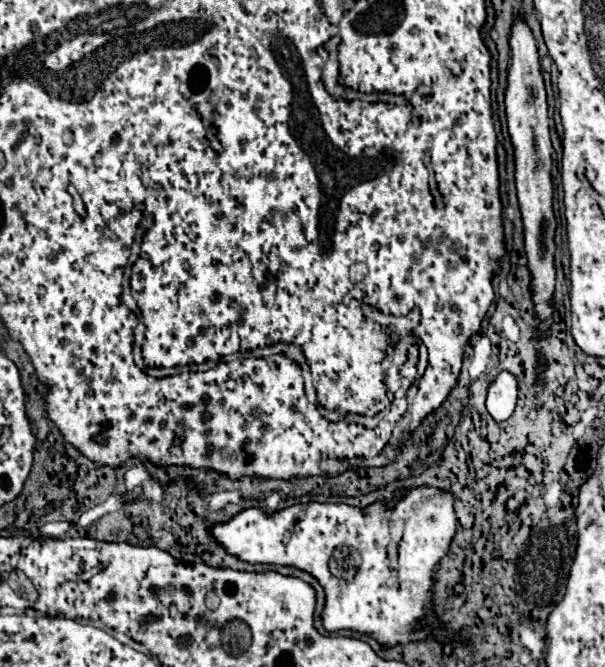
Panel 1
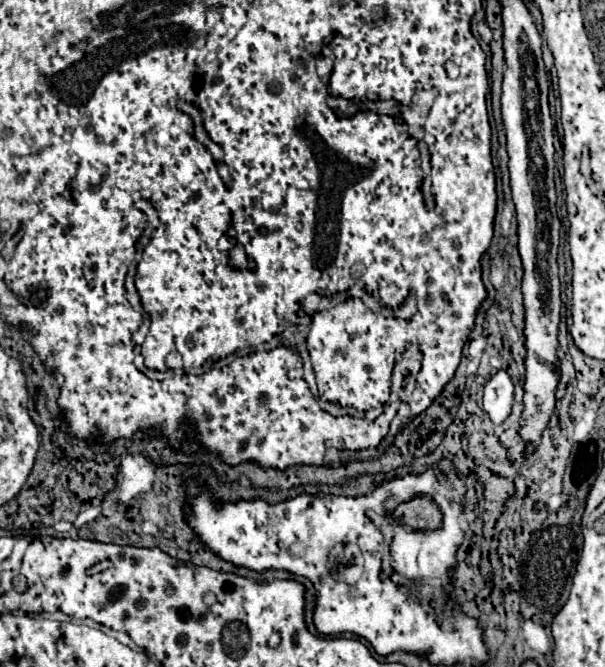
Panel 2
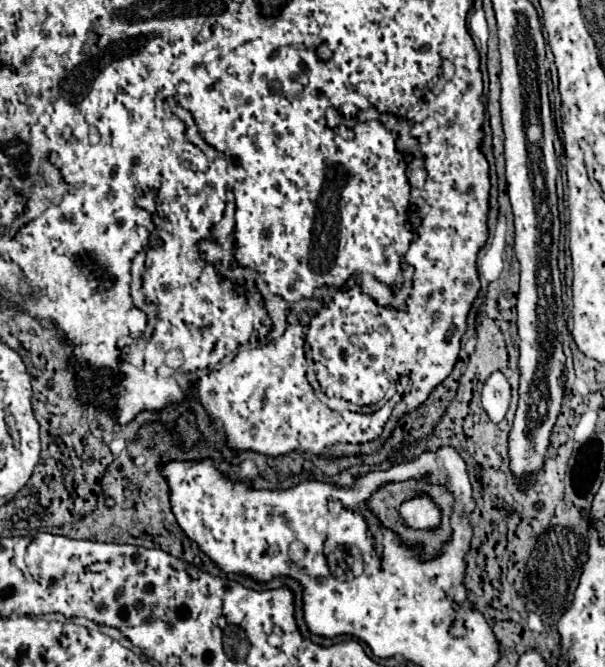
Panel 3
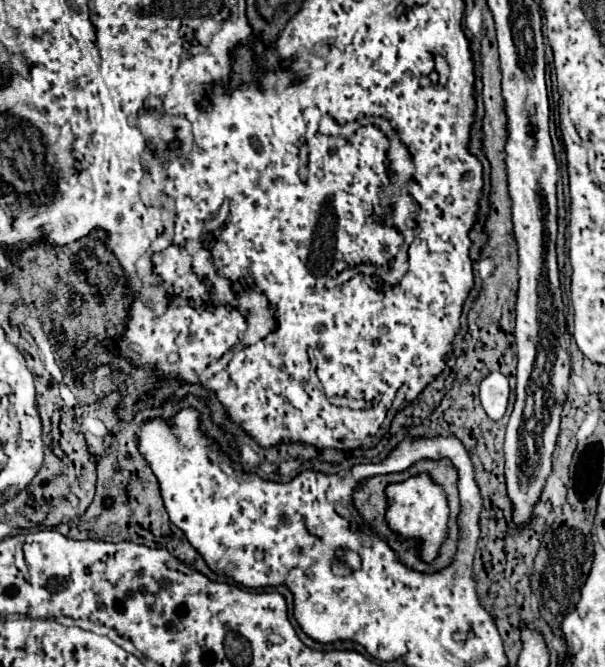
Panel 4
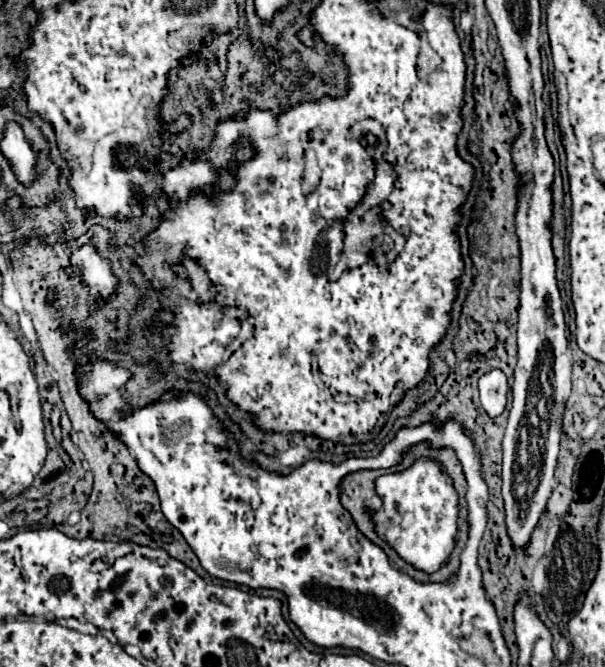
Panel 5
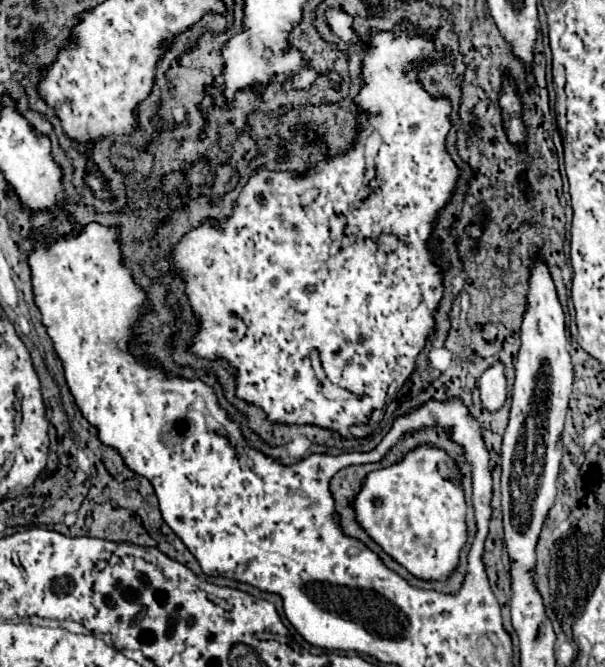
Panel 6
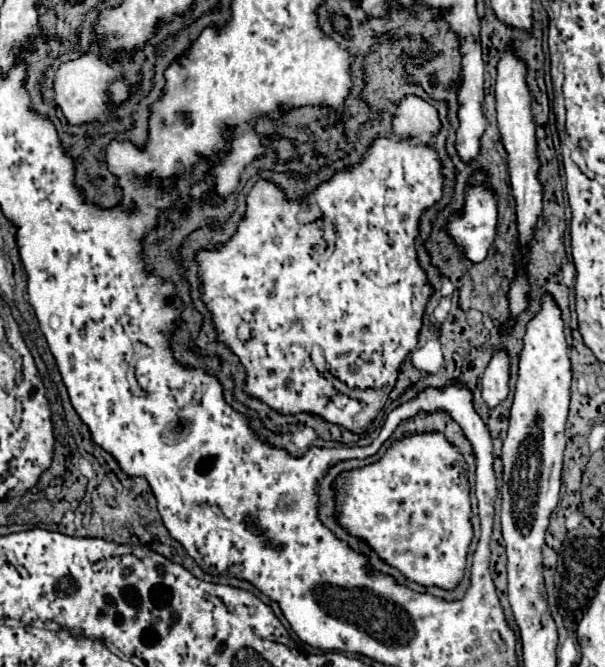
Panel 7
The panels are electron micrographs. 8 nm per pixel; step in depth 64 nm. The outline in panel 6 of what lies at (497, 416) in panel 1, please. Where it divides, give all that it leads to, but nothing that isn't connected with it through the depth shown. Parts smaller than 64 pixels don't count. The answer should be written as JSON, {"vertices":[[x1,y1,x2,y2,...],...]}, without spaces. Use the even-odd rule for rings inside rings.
{"vertices":[[496,362,492,364,480,378,480,396,482,396,482,404,484,408,488,408,490,412,500,410,500,406,504,404,508,390,506,390,506,376,504,376,504,364]]}

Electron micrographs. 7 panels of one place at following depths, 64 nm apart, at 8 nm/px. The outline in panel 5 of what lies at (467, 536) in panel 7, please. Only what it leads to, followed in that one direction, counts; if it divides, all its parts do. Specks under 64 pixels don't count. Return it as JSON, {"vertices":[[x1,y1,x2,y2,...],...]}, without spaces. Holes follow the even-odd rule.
{"vertices":[[420,458,402,472,378,476,374,480,376,494,382,498,382,508,370,518,376,534,396,550,396,554,426,574,440,570,448,560,458,540,458,492,452,478,436,460]]}

